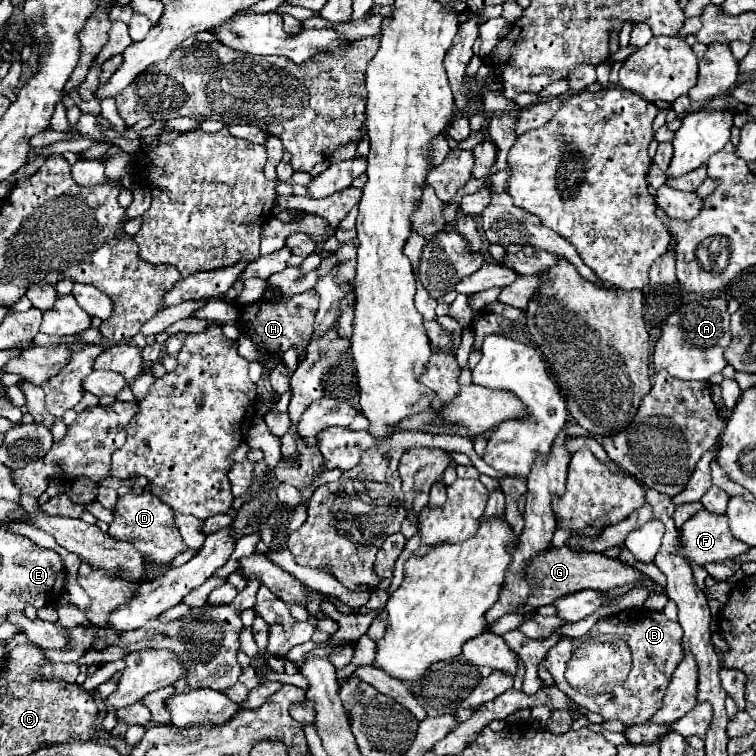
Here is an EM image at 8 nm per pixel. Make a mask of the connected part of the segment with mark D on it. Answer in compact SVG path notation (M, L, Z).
M143 492L139 496L135 496L135 494L119 496L117 502L115 502L115 510L113 510L113 522L109 524L107 534L113 536L113 538L117 538L117 540L133 542L135 548L143 554L143 558L145 558L145 562L149 566L167 564L177 554L181 554L181 552L187 550L187 546L181 540L181 534L179 534L179 530L175 526L173 508L165 506L165 502L161 502L151 492Z

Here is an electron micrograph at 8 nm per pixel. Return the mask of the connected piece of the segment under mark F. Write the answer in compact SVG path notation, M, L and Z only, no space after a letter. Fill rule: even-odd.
M697 512L681 526L681 556L689 564L705 566L711 562L727 562L743 554L747 546L731 536L727 516Z

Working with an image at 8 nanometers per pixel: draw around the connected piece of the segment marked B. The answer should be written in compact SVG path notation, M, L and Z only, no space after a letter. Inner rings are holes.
M625 610L617 612L613 616L607 616L599 620L593 626L593 632L611 632L619 638L625 638L633 652L633 668L629 672L629 678L617 686L617 690L611 690L609 694L601 694L601 698L585 698L577 694L577 690L569 690L569 682L565 682L565 662L569 662L571 648L577 646L577 638L561 638L545 656L543 666L553 674L555 686L563 690L575 704L579 704L585 710L601 714L605 720L621 720L623 724L643 724L647 722L663 702L663 694L671 682L673 670L677 668L677 662L683 658L683 648L681 648L681 626L673 620L669 620L663 612L653 612L653 610Z

